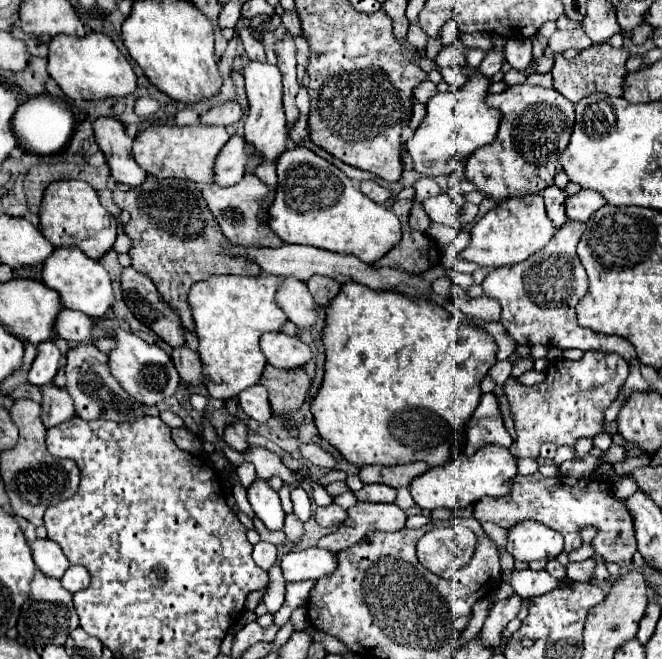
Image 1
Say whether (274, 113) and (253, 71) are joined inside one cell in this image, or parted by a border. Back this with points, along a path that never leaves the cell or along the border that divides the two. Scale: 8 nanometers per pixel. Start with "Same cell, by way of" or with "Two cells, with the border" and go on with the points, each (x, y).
Same cell, by way of (272, 108)

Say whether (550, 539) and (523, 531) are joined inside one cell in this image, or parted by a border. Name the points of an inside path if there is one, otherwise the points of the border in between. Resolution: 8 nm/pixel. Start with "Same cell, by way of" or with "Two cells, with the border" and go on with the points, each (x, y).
Same cell, by way of (545, 537)

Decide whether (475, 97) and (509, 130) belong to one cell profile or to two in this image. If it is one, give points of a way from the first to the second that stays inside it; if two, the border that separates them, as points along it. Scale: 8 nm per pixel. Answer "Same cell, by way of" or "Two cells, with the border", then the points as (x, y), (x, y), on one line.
Two cells, with the border (464, 161), (469, 159), (478, 148), (490, 144), (490, 142), (496, 139), (501, 112), (486, 102), (489, 94)

